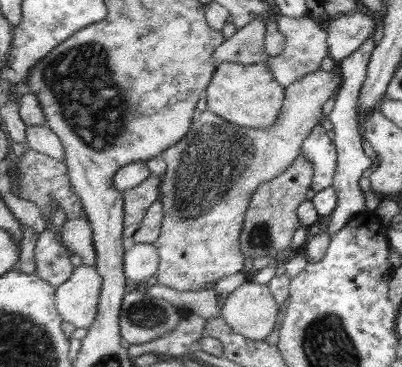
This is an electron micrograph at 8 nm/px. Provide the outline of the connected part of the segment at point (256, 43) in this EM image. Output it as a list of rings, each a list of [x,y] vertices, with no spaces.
[[[265,18],[254,19],[224,40],[212,55],[219,63],[232,62],[242,65],[267,63],[270,56],[264,52],[265,32]]]

